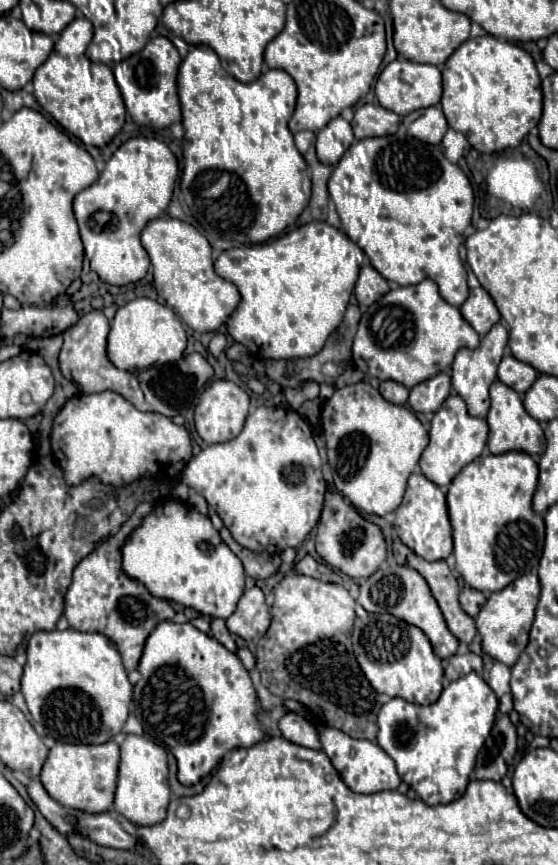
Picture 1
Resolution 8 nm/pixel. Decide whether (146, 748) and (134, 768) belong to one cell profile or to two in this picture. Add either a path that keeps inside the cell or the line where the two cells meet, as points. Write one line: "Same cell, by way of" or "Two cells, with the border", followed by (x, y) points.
Same cell, by way of (141, 753)

